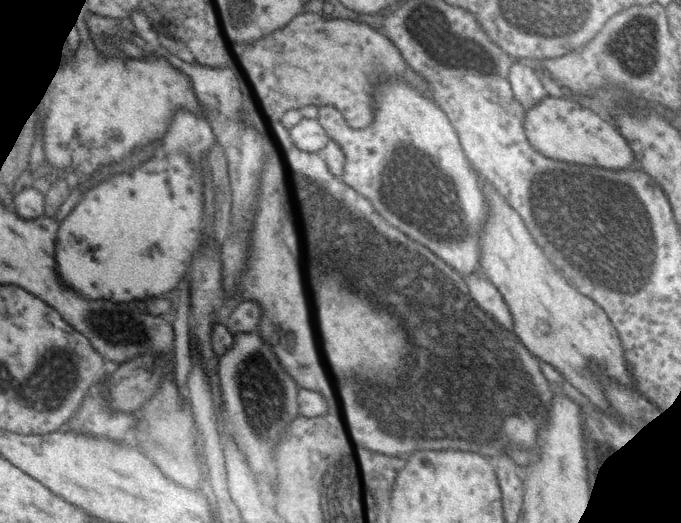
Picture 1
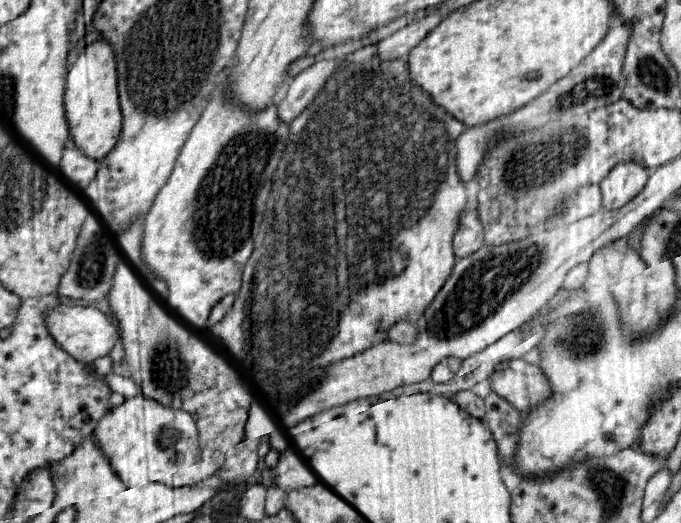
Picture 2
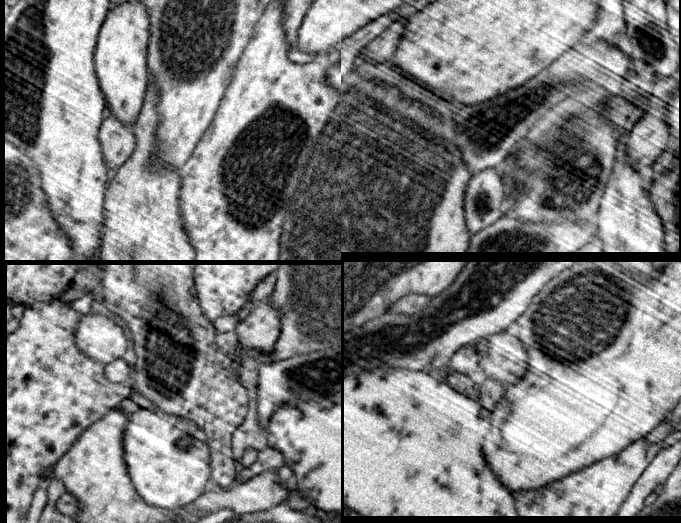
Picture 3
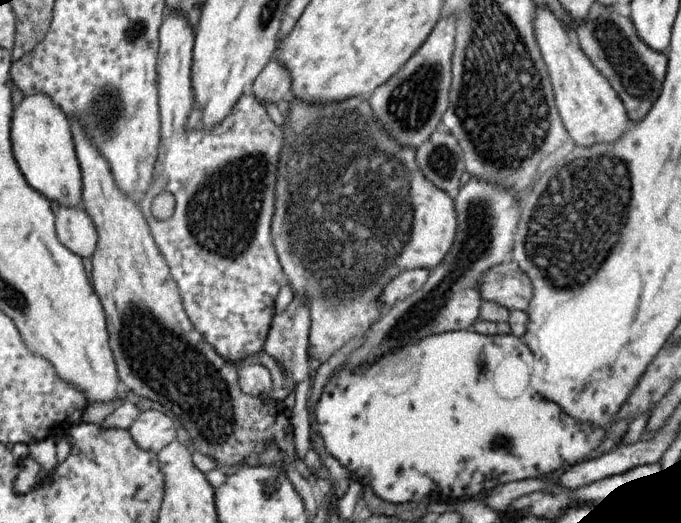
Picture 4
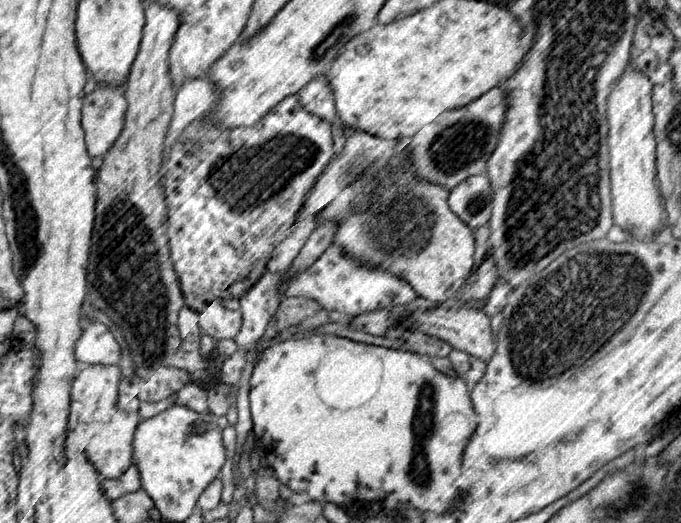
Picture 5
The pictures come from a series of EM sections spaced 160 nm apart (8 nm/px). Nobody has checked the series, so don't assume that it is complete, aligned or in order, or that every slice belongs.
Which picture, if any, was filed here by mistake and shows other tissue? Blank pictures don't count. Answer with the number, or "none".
none

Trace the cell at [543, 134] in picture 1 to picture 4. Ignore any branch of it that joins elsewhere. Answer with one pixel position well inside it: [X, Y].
[43, 134]

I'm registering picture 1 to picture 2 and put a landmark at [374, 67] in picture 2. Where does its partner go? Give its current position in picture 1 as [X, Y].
[494, 400]

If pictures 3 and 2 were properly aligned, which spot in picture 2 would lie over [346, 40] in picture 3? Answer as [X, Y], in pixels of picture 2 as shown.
[328, 61]

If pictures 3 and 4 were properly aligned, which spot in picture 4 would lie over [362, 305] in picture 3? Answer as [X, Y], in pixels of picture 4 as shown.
[378, 301]

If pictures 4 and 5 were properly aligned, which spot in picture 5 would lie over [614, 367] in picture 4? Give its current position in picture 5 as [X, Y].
[556, 461]

